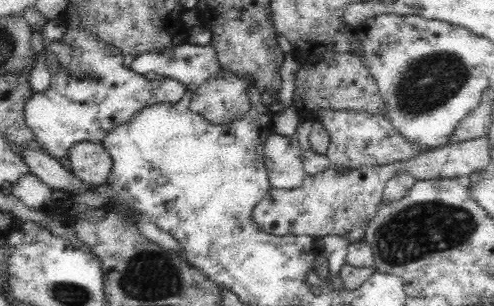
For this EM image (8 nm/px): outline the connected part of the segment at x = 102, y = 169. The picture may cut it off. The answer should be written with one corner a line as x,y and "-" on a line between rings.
76,143
65,160
69,161
70,170
86,186
103,185
110,176
111,157
100,143

